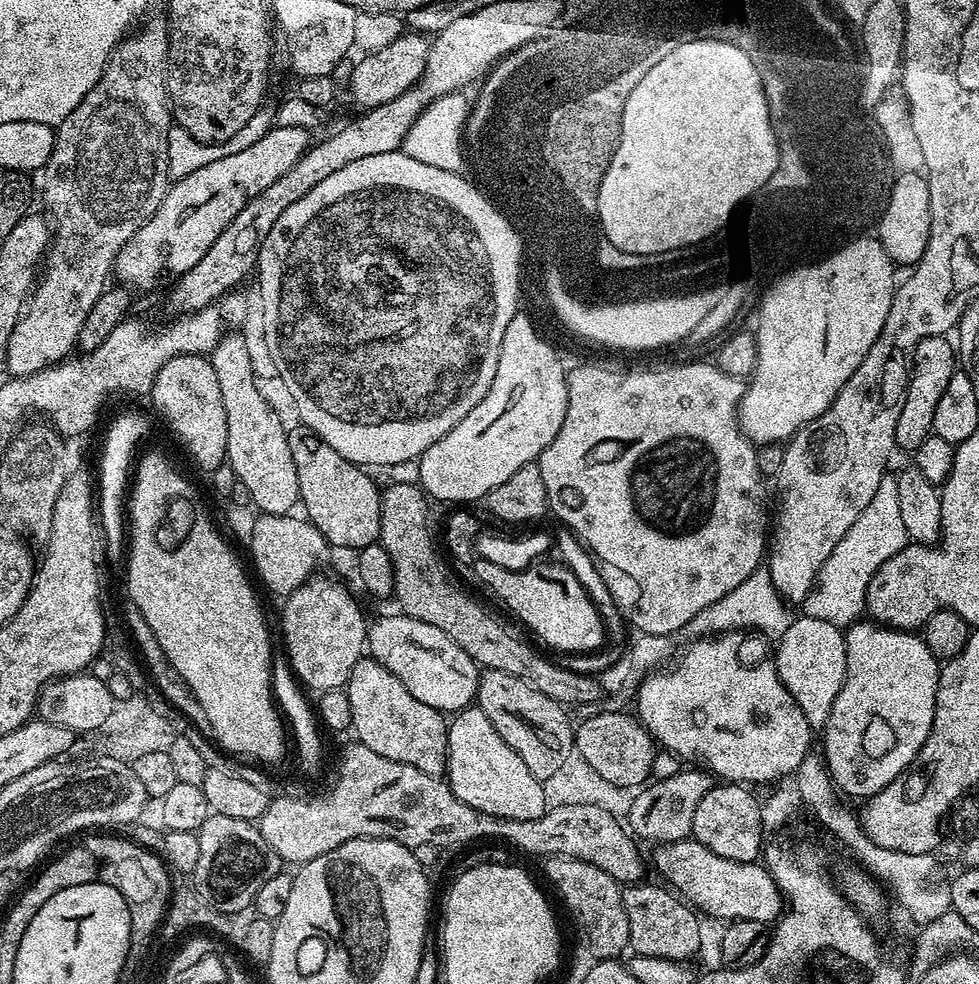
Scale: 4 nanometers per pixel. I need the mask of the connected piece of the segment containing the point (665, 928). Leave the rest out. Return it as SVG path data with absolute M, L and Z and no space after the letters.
M648 883L630 884L622 891L626 918L630 922L628 943L631 951L637 956L661 956L667 960L687 961L692 958L688 956L694 955L700 948L701 917L675 891Z

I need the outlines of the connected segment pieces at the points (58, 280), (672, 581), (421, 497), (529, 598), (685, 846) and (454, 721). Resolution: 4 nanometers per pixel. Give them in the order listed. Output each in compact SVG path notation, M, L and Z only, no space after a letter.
M163 19L151 20L141 23L116 45L94 90L55 129L53 153L42 169L44 204L52 211L54 235L42 275L10 334L6 367L13 377L53 368L73 355L82 322L86 322L90 306L98 302L113 275L116 255L155 214L168 193L168 132L174 126L168 103L168 26Z
M680 362L677 372L660 372L660 376L612 376L612 372L584 368L584 372L576 372L576 376L566 376L566 379L568 405L562 430L558 430L554 442L542 450L538 461L551 515L556 515L567 531L579 537L601 565L609 564L622 575L644 584L644 601L640 604L640 612L633 614L632 624L646 634L672 636L679 628L687 629L688 623L700 611L713 606L714 602L718 602L736 586L741 586L746 578L761 567L766 556L766 545L770 540L770 504L764 501L766 477L758 468L757 449L740 431L738 423L738 409L744 397L745 381L739 376L726 374L712 362L704 363L701 368L688 368Z
M389 483L380 494L380 538L392 567L392 596L403 615L418 618L442 630L484 670L502 670L526 686L534 686L546 698L565 706L592 704L602 689L595 675L583 676L571 672L544 656L539 656L528 644L511 636L458 581L440 561L436 544L432 541L432 520L428 517L429 497L419 484Z
M477 559L476 576L541 640L560 652L592 652L606 640L606 625L582 582L563 563L537 562L526 569L506 570Z
M695 838L661 843L655 850L657 870L689 905L695 906L705 917L717 916L723 922L757 920L771 925L785 911L786 901L763 863L718 858L714 850L702 846L702 842Z
M478 706L463 708L448 720L446 783L463 804L491 816L507 820L537 820L546 811L545 785L534 778L534 774L526 770L526 762L502 742L490 718L486 718Z

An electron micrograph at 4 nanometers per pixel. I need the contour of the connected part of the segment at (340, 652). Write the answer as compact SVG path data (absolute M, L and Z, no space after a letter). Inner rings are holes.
M313 575L302 586L287 593L284 617L280 620L281 626L284 627L284 644L288 647L288 660L292 663L291 671L305 689L313 688L313 693L316 694L344 688L347 685L355 664L365 655L370 627L369 621L364 621L364 612L356 605L355 598L338 581L327 580L320 575Z

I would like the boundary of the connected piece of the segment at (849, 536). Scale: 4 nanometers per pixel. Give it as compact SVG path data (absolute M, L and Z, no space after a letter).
M886 474L882 482L878 482L878 490L874 490L874 498L870 498L866 510L858 514L854 526L842 534L842 542L838 542L830 558L826 558L822 570L816 576L816 584L804 600L803 615L830 622L841 630L857 623L866 612L864 599L870 578L878 574L882 562L894 558L894 554L898 554L898 550L905 548L909 542L898 503L896 476Z

